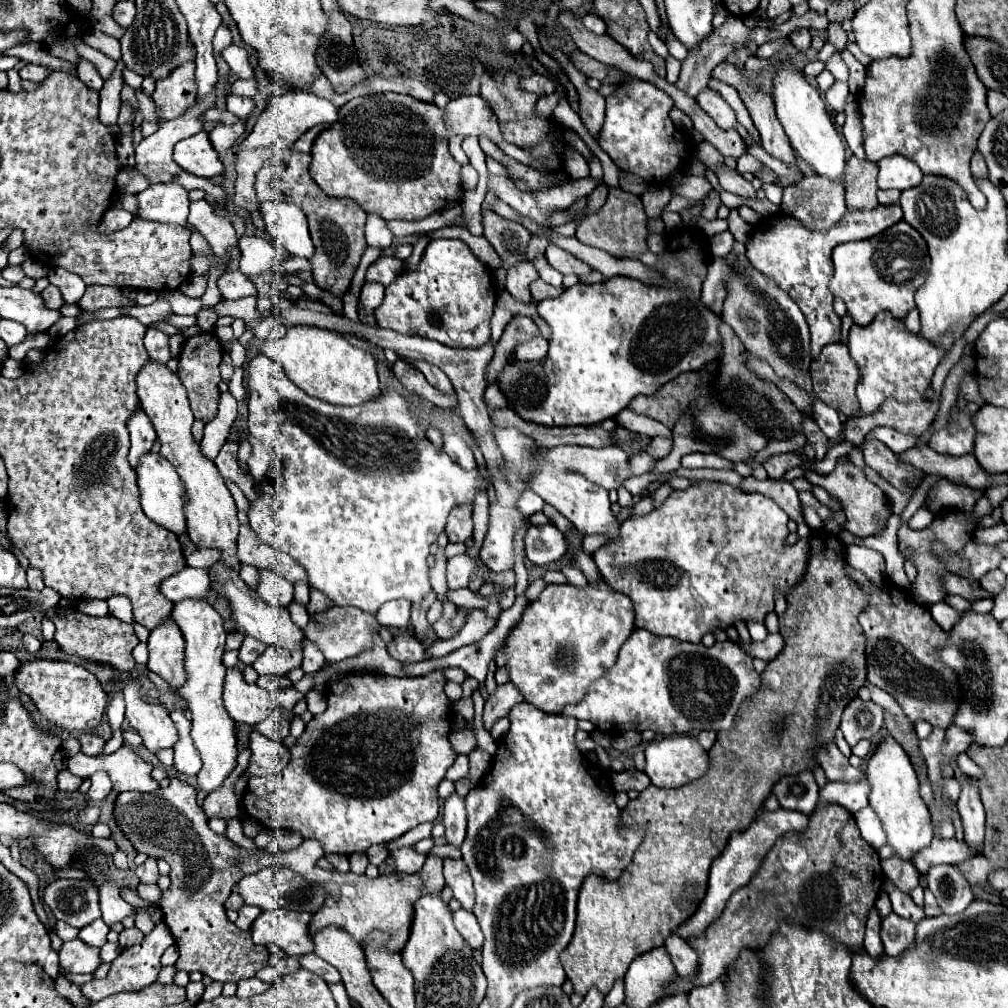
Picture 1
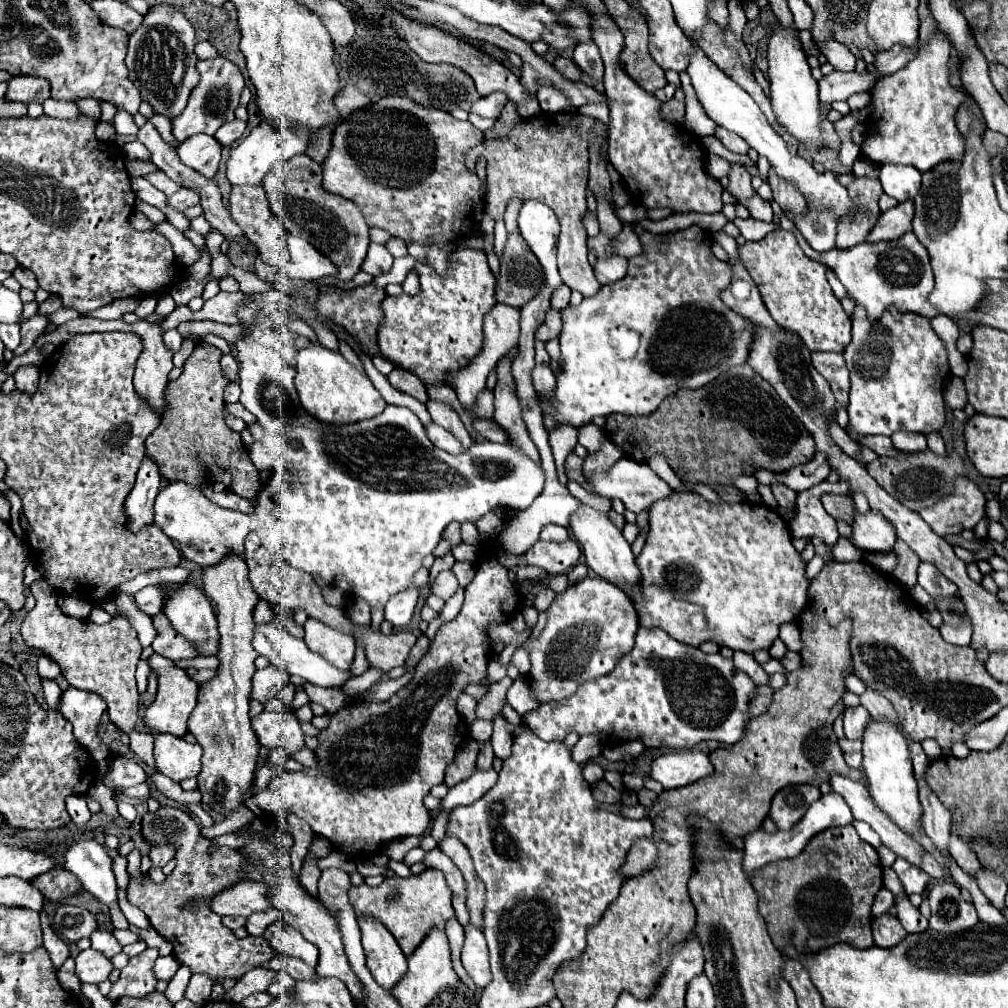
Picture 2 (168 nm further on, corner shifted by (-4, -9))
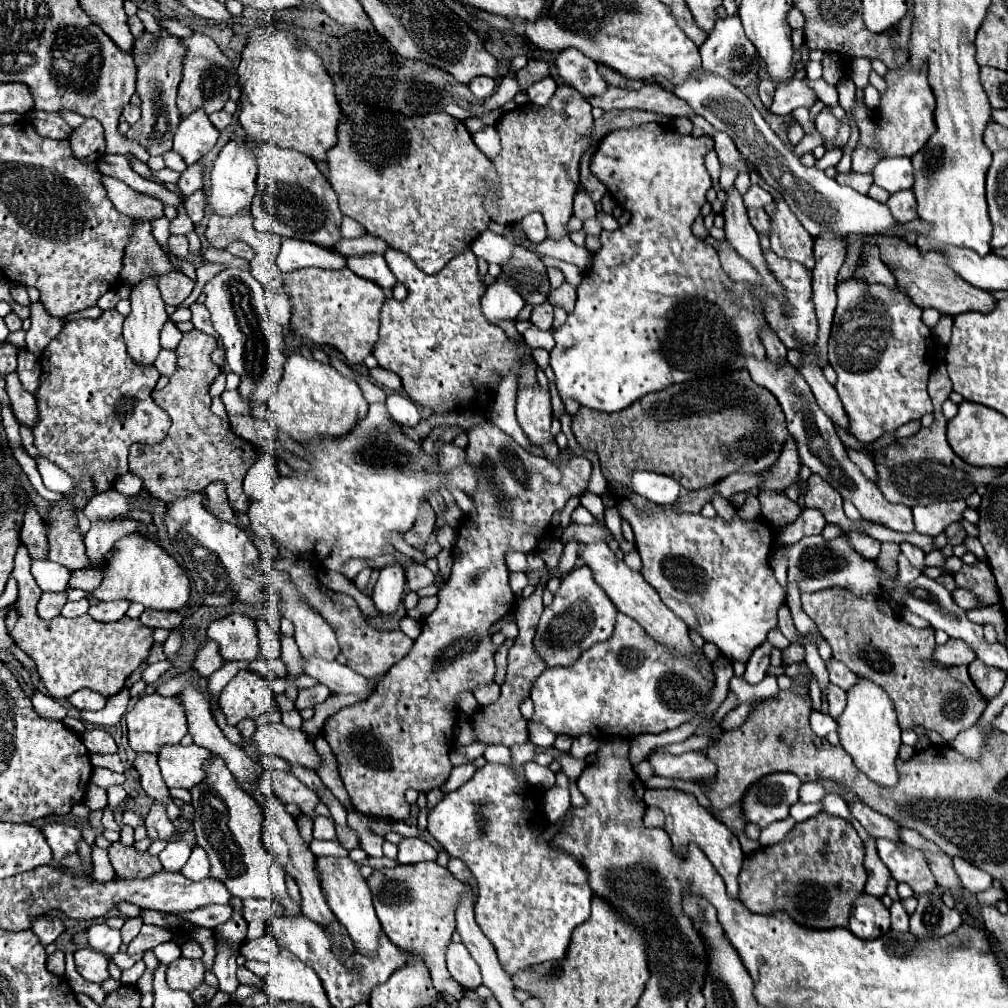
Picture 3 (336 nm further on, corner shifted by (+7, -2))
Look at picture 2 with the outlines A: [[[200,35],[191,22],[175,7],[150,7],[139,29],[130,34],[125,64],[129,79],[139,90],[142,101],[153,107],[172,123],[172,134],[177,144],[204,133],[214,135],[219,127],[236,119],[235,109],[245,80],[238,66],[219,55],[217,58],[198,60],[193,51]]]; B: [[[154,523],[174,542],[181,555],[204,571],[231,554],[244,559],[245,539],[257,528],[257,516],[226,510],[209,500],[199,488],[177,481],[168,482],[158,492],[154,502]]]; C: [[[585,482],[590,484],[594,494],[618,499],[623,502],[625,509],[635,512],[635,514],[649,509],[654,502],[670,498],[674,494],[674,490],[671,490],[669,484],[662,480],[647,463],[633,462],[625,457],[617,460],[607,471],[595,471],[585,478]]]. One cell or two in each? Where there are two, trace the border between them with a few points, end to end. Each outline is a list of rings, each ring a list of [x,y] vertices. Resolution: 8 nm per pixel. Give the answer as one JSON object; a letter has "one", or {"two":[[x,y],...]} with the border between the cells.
{"A":{"two":[[198,60],[195,65],[199,77],[198,81],[190,91],[186,105],[172,123]]},"B":"one","C":"one"}

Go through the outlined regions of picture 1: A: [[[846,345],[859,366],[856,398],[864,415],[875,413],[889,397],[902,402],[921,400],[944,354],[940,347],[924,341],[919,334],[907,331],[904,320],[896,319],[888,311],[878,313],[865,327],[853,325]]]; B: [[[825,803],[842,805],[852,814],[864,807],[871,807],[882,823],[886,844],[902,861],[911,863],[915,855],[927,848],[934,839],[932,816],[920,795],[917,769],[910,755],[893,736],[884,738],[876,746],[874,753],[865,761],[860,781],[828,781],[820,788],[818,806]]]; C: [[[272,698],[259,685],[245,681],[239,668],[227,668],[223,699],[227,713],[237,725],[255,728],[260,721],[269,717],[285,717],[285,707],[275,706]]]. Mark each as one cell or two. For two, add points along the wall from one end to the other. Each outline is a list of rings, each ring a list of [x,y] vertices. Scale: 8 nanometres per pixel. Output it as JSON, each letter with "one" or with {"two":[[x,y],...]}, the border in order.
{"A":"one","B":{"two":[[863,768],[870,789],[867,798],[868,805]]},"C":"one"}

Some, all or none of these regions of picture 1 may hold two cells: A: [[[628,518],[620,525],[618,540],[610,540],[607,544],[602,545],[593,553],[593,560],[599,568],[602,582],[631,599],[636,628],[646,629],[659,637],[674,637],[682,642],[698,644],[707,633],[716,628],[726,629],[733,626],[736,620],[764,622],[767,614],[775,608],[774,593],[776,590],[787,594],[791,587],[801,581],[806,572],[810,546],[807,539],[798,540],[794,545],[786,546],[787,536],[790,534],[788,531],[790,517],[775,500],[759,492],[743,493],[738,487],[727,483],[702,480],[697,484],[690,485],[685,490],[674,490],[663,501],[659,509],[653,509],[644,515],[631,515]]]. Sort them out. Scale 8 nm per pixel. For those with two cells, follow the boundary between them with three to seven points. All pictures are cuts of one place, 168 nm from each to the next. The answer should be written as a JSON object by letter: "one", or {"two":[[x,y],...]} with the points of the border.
{"A":"one"}

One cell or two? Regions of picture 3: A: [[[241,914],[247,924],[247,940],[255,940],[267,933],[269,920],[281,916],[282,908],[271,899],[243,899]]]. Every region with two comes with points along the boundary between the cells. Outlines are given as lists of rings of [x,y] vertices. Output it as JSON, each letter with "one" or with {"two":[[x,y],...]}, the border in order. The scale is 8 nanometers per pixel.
{"A":"one"}

